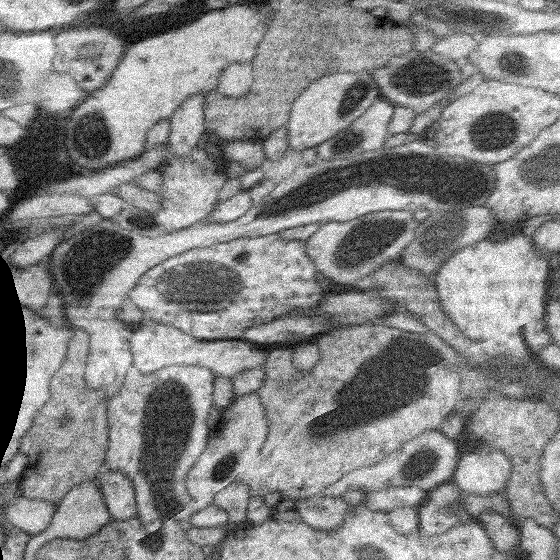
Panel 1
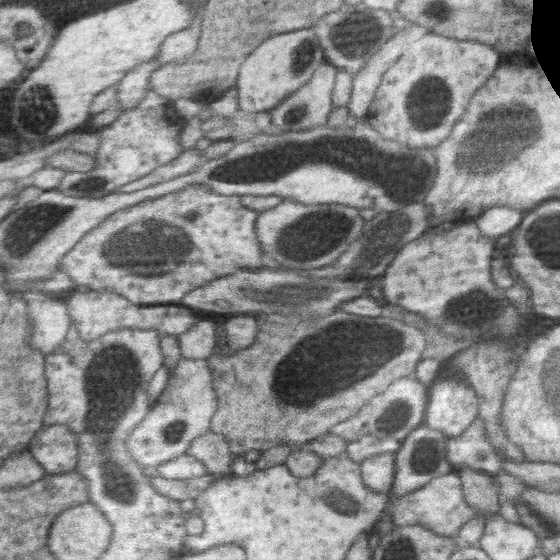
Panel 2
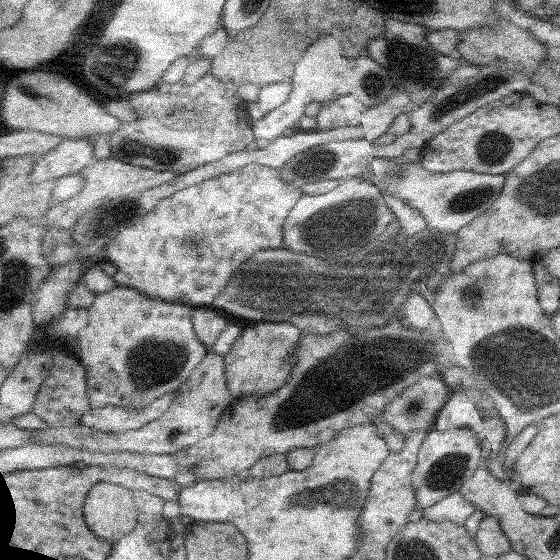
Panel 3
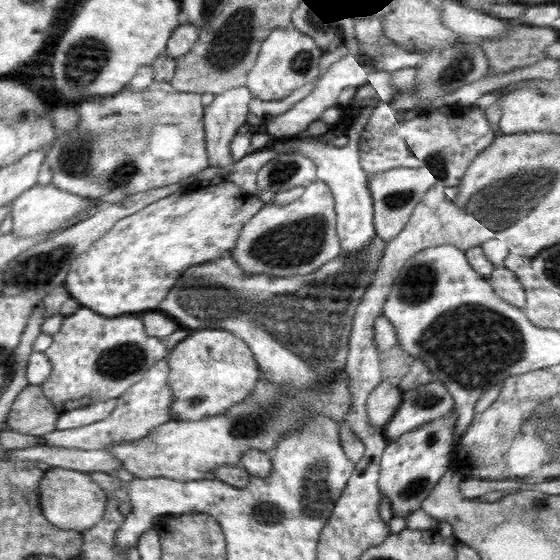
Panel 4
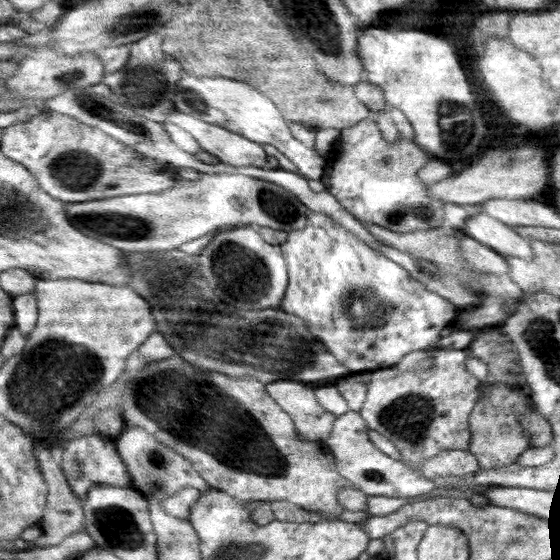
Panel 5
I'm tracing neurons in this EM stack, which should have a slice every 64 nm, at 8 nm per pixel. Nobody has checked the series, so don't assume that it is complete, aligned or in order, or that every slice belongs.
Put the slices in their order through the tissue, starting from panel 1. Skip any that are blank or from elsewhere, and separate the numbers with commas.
1, 2, 5, 3, 4

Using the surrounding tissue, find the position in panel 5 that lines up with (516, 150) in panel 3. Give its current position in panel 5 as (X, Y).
(50, 175)

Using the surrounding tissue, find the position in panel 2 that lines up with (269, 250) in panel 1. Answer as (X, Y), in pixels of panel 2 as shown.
(221, 213)

